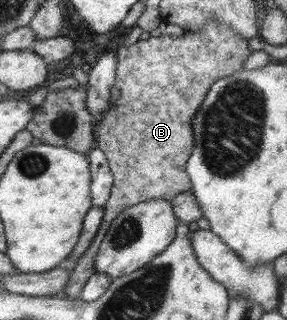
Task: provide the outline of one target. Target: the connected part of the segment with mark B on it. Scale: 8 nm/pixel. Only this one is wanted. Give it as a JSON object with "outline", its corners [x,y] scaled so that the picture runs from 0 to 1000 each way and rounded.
{"outline":[[[728,56],[707,94],[645,94],[641,116],[519,116],[439,153],[411,138],[401,266],[418,281],[418,309],[383,328],[328,406],[334,456],[380,506],[394,578],[359,644],[348,713],[314,775],[244,853],[237,894],[213,919],[220,931],[279,934],[279,906],[328,853],[334,784],[418,663],[505,625],[599,625],[617,606],[666,594],[648,509],[676,450],[672,363],[725,278],[756,250],[843,216],[875,163],[868,122],[843,119],[805,81],[780,81],[749,56]]]}

